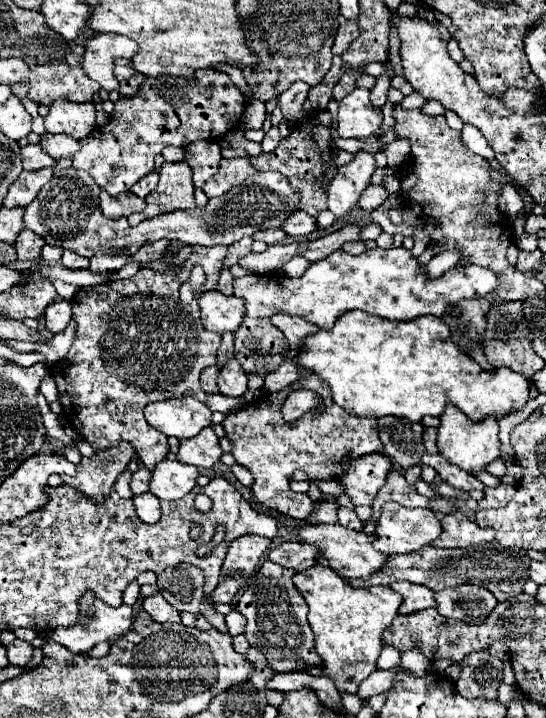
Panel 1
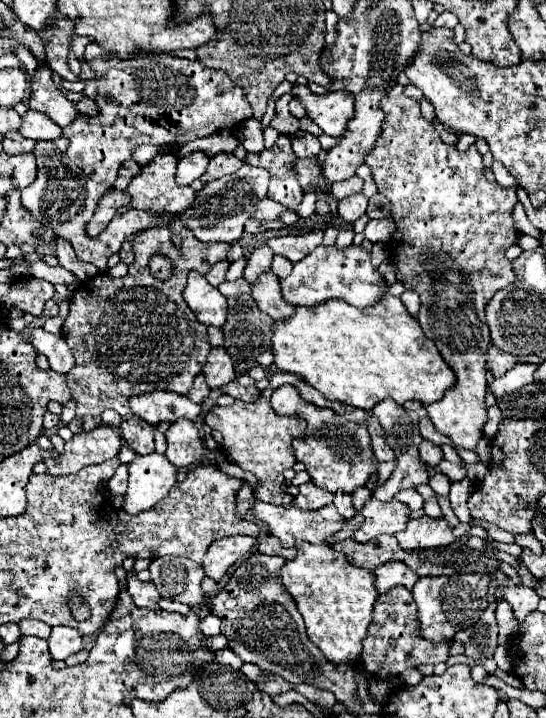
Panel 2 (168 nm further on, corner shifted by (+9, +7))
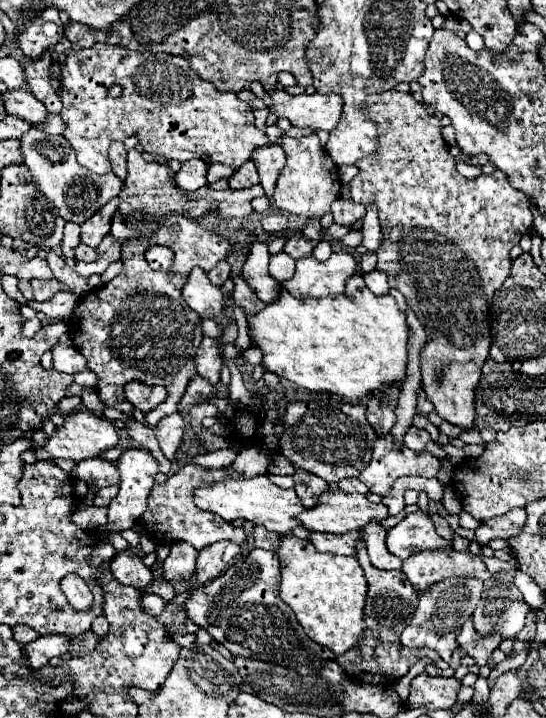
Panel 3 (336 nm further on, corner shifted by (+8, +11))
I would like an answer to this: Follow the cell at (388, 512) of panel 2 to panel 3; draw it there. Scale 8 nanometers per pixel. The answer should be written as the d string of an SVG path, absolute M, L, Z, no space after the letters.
M340 489L322 493L314 507L296 517L304 529L342 535L346 531L362 531L370 519L384 521L388 517L382 503L370 503L364 495L344 493Z

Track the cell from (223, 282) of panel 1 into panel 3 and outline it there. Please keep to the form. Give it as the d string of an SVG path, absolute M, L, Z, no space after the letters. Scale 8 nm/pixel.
M220 261L220 265L216 265L212 271L208 271L208 277L210 277L210 281L214 285L222 287L224 281L230 277L230 265L228 265L228 261Z

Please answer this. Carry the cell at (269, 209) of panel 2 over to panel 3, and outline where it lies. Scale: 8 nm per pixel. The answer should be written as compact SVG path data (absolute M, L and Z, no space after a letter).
M138 149L128 151L128 177L124 181L124 189L120 193L120 205L114 213L112 229L110 233L118 241L138 239L138 237L150 237L158 229L158 219L162 215L174 215L182 213L184 217L198 219L206 215L208 211L216 211L220 217L246 217L252 213L250 201L254 197L264 196L262 185L254 185L252 189L244 191L214 191L210 187L202 187L192 193L184 193L182 189L176 189L174 171L160 163L148 163L142 159L142 153Z

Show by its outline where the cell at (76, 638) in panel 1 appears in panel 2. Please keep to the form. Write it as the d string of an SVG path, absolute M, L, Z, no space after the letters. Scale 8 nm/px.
M53 627L49 635L49 651L53 659L67 659L73 653L79 653L83 649L83 637L71 627Z

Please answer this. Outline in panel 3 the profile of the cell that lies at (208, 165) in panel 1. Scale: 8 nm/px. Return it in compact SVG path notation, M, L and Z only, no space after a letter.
M186 161L180 171L176 173L176 185L184 191L196 191L200 187L206 185L206 169L208 165L204 165L204 161Z

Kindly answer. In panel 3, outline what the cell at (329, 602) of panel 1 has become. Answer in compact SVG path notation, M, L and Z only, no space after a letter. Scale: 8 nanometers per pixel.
M280 537L276 551L280 559L280 597L288 603L304 627L306 635L332 653L340 655L352 649L364 635L364 597L366 577L356 557L320 553L310 541L298 537Z

